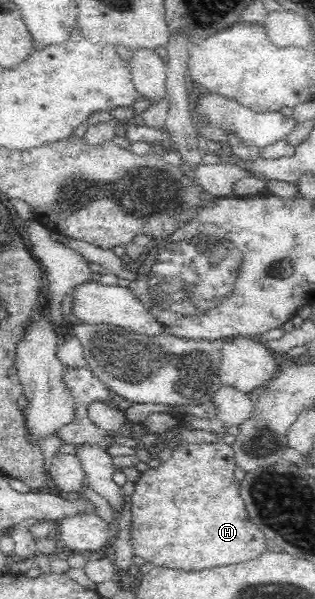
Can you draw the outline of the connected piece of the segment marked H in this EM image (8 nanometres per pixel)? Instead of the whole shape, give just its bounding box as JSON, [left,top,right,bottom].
[131,443,267,570]

